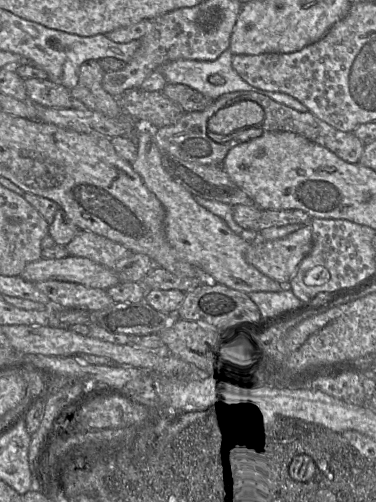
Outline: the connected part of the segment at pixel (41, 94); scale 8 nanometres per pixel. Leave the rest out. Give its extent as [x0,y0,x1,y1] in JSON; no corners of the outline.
[24,79,72,108]

